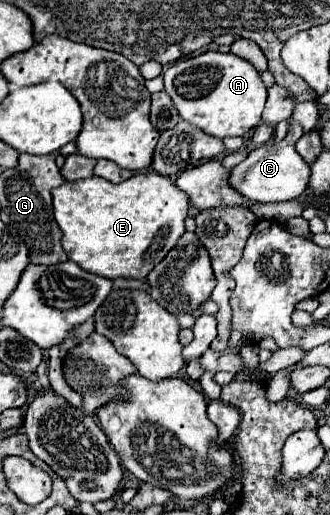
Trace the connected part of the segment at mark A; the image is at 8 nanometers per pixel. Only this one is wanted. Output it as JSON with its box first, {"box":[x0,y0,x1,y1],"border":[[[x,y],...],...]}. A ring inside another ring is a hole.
{"box":[162,51,266,139],"border":[[[206,51],[198,57],[176,61],[162,73],[164,91],[172,97],[180,117],[204,133],[224,139],[244,135],[260,123],[266,103],[266,87],[260,73],[232,53]]]}

